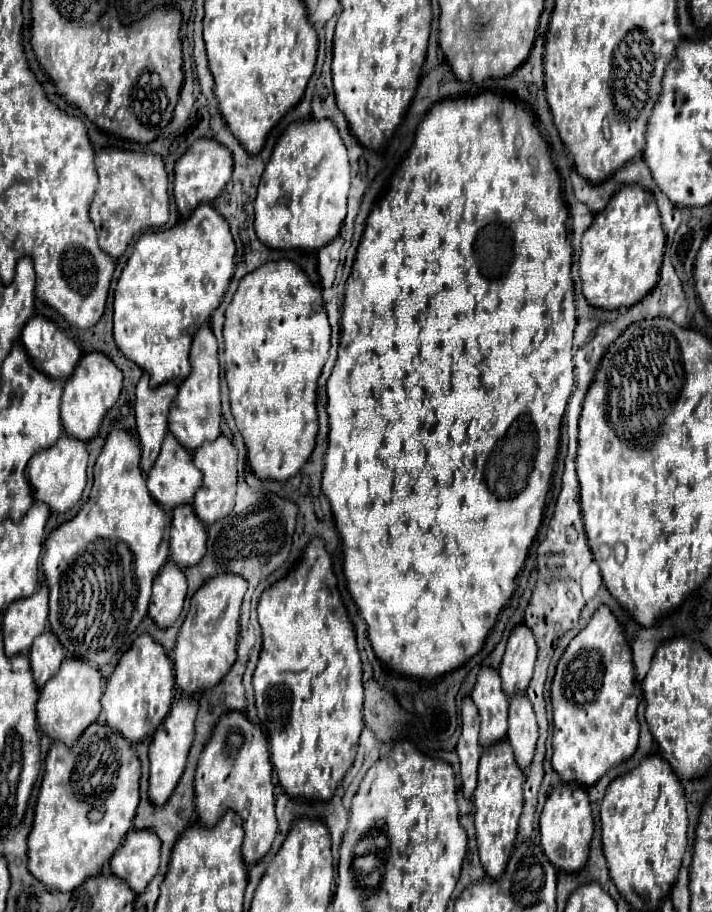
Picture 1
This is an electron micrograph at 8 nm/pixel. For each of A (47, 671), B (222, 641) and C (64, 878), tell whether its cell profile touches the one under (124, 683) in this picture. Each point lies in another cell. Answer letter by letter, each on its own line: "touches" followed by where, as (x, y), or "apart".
A: apart
B: touches (173, 670)
C: touches (117, 731)

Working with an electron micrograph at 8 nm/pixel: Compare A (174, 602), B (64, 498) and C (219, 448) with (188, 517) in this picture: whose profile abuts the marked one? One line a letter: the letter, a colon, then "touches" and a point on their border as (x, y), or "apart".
A: touches (175, 563)
B: apart
C: touches (197, 515)

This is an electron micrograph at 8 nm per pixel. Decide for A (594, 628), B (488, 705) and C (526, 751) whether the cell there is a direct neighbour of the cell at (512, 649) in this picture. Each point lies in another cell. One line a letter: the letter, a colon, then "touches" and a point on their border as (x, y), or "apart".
A: apart
B: touches (501, 683)
C: touches (517, 692)

